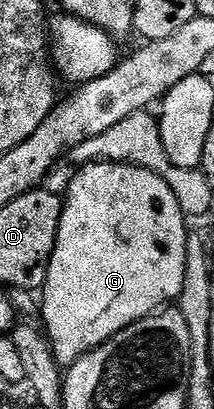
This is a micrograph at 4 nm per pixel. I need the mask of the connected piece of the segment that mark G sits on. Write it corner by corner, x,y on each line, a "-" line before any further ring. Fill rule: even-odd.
95,161
81,169
83,171
70,183
70,196
68,194
65,196
58,240
50,255
46,285
40,291
44,329
55,355
58,356
59,364
62,365
74,364
82,355
86,355
102,346
103,343
114,339
121,331
127,331
128,328
137,325
140,320
147,319
150,315
163,310
167,305
173,304
170,303
173,299
174,302
181,300
186,277
186,245
188,242
186,223
188,223
188,216
182,211
181,205
178,204
172,189
165,180
155,172
146,168
134,167
131,163

